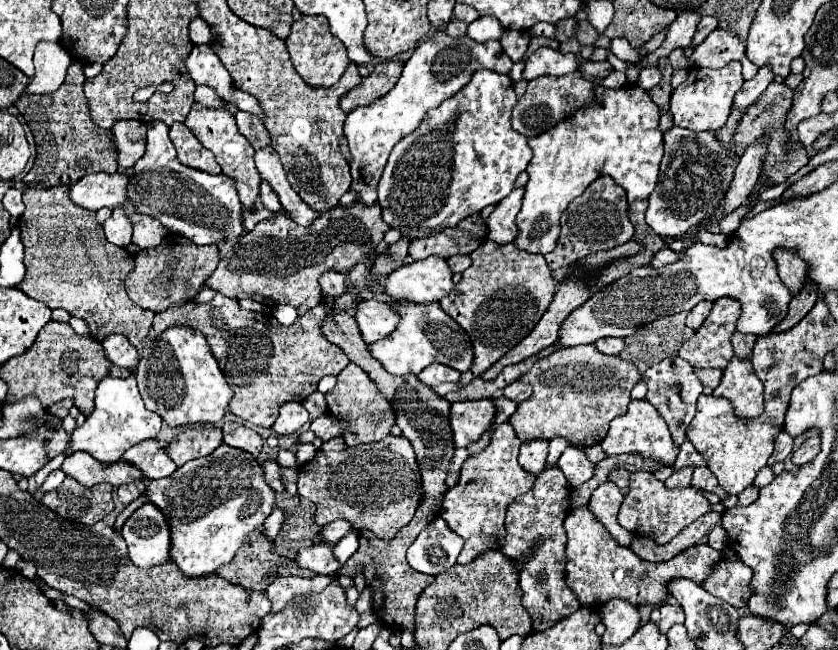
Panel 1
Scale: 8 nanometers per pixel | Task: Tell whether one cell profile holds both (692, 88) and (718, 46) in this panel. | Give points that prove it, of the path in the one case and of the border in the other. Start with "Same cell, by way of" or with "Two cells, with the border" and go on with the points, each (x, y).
Two cells, with the border (689, 68), (722, 69), (723, 67), (726, 67), (729, 63), (739, 61), (742, 64), (742, 75), (744, 75), (744, 81)

